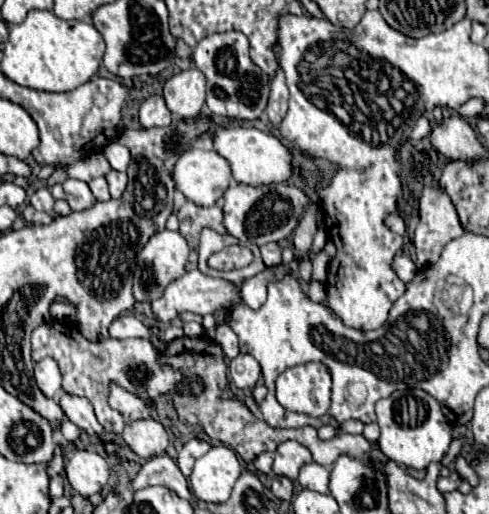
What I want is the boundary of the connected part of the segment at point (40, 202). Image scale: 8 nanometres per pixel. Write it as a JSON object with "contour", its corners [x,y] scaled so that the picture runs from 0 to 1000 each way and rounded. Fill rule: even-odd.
{"contour":[[[88,364],[88,368],[76,368],[63,383],[63,399],[76,407],[76,411],[88,411],[88,414],[108,414],[108,395],[112,387],[104,383],[100,368]]]}

